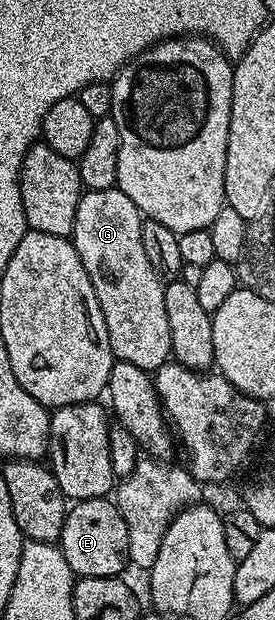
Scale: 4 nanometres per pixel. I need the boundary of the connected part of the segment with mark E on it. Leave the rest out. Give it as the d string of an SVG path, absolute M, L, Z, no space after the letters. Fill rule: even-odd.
M112 498L83 499L65 512L63 533L59 540L63 557L77 577L117 577L129 563L127 521Z

